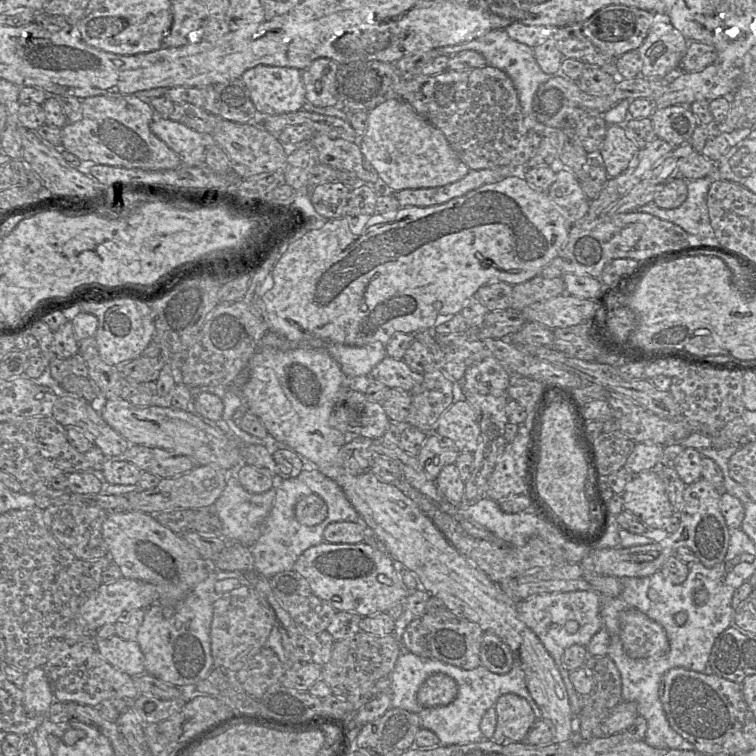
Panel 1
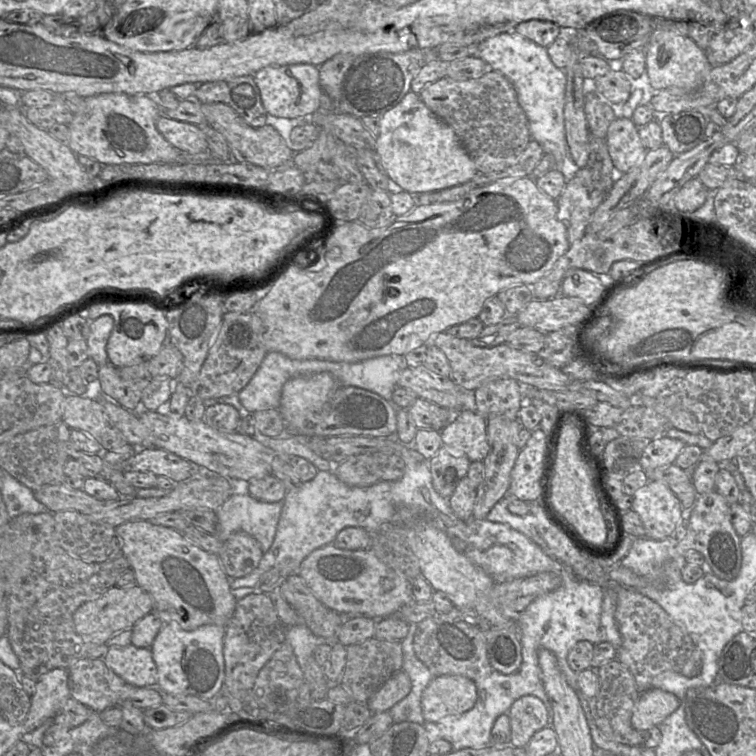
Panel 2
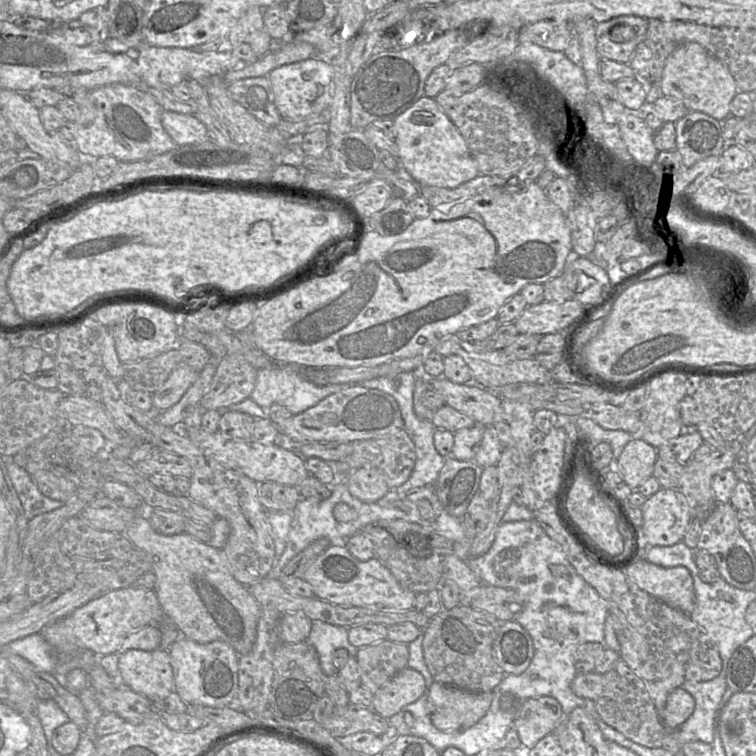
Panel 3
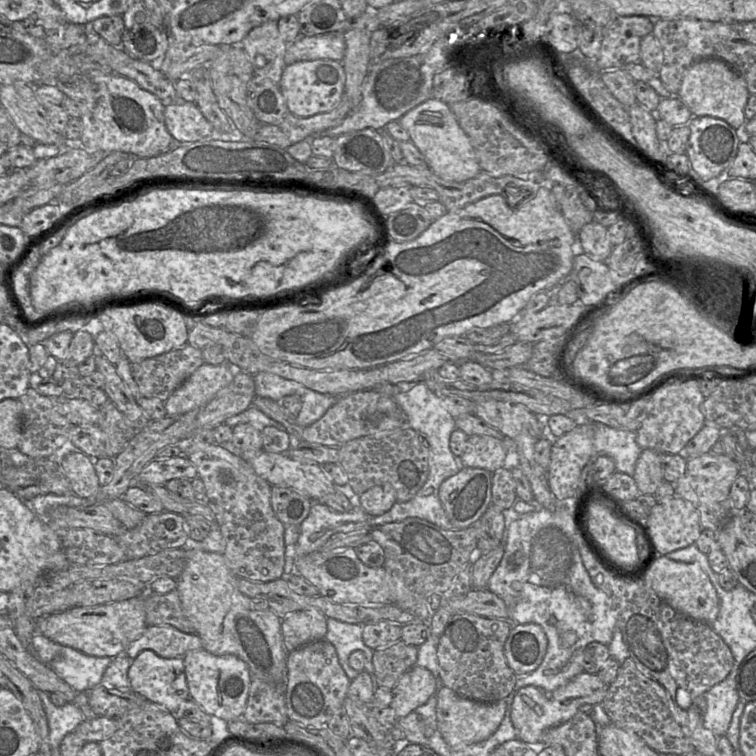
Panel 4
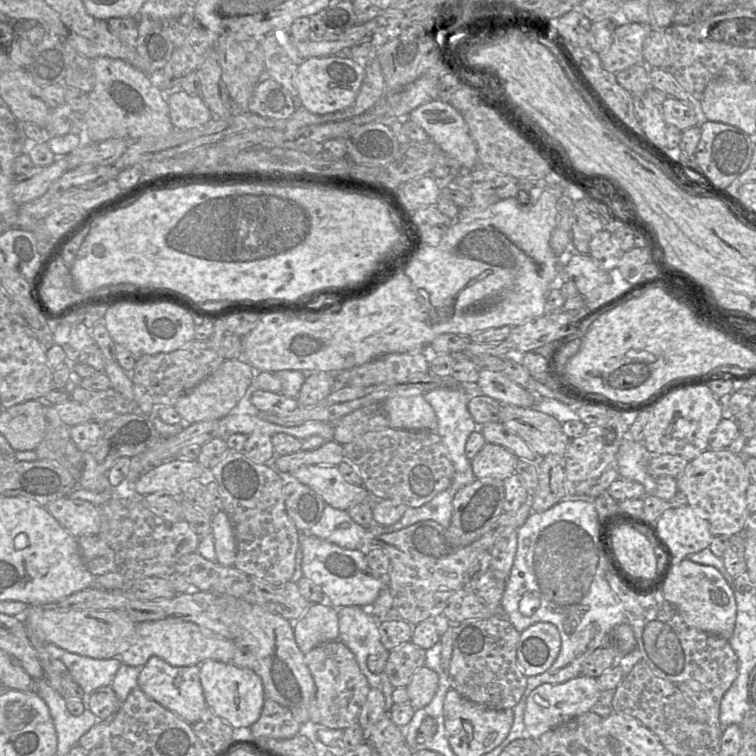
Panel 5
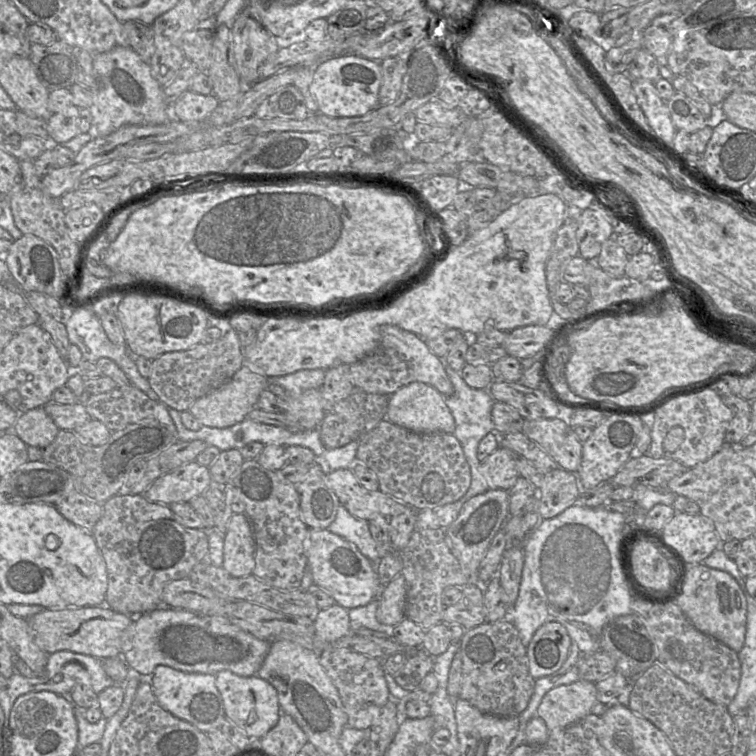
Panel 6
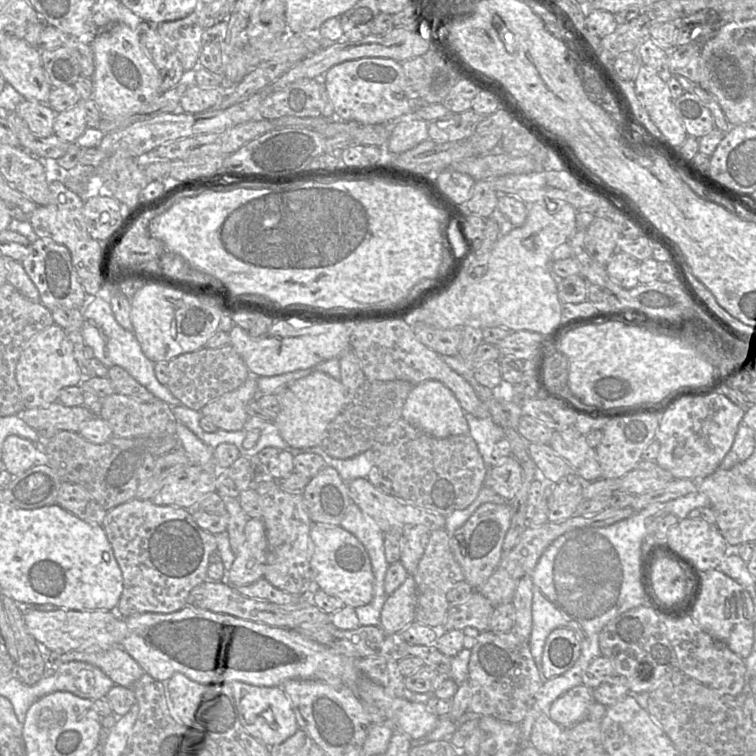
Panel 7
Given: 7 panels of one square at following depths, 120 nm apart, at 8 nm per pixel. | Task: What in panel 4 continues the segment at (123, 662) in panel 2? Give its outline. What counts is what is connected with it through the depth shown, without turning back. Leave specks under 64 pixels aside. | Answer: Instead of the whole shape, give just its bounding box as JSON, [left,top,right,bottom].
[128,650,190,713]

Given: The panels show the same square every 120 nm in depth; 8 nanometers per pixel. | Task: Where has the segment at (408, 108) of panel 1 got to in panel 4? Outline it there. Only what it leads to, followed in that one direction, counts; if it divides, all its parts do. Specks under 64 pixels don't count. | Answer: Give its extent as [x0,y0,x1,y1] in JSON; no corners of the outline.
[398,98,481,182]

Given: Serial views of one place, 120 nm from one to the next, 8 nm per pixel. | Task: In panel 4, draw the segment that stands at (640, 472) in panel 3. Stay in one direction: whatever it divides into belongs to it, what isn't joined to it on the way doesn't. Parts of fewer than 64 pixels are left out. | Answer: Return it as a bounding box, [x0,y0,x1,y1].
[632,449,664,495]

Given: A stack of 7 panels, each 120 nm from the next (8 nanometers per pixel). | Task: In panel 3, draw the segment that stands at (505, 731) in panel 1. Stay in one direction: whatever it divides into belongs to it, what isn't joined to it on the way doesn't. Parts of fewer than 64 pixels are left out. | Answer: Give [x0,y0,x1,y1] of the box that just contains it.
[503,694,563,749]

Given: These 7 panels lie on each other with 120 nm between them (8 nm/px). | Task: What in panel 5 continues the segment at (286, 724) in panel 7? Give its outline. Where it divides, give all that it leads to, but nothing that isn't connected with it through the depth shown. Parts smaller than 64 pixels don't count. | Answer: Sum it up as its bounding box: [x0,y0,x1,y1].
[199,660,265,728]

